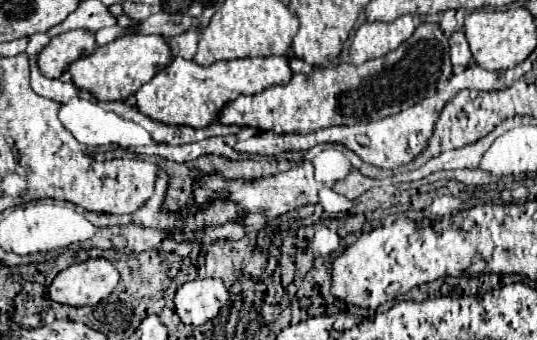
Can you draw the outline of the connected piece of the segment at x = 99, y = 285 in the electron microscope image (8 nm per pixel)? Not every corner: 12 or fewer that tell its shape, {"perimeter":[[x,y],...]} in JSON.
{"perimeter":[[106,258],[62,270],[48,292],[60,304],[94,306],[116,290]]}

